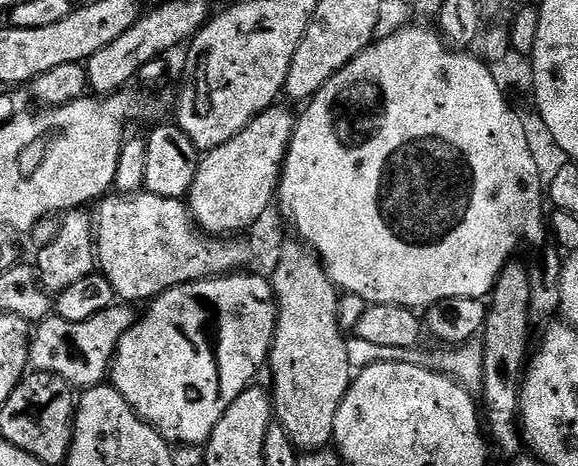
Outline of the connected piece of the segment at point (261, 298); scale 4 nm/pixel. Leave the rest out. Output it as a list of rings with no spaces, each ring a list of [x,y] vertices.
[[[232,274],[229,276],[213,276],[210,280],[195,280],[192,284],[182,284],[176,288],[165,290],[146,305],[147,313],[136,319],[132,328],[124,334],[121,342],[115,347],[115,356],[111,359],[109,380],[118,392],[129,402],[131,409],[143,419],[145,424],[151,424],[162,434],[163,439],[172,446],[203,446],[213,434],[217,422],[229,410],[229,406],[246,388],[252,387],[259,367],[268,363],[271,354],[271,343],[275,337],[275,291],[271,289],[271,281],[266,275],[243,276],[247,274]]]

